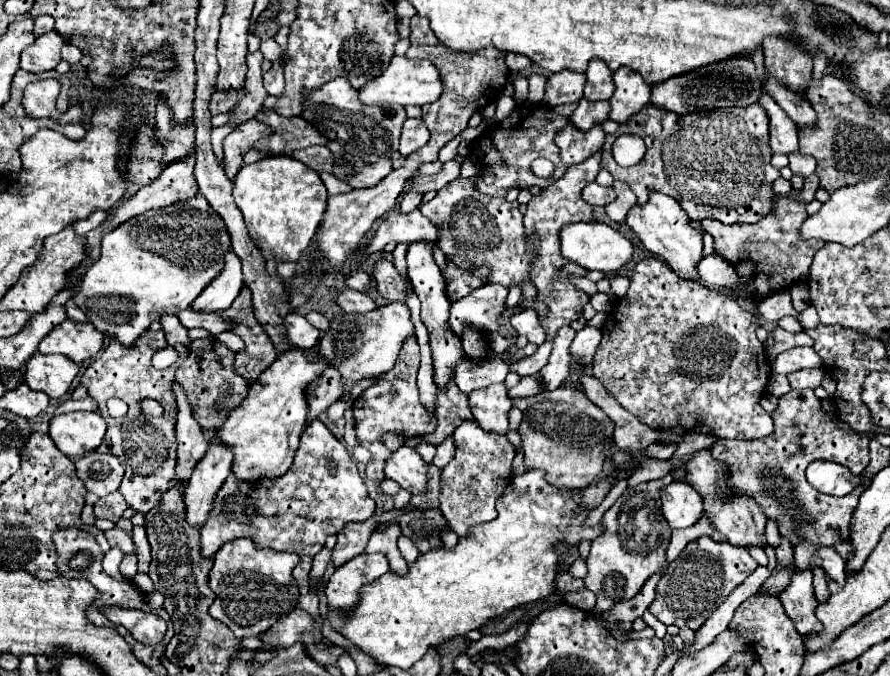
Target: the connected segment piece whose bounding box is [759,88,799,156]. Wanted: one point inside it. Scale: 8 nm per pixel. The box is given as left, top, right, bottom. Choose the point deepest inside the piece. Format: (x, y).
(783, 132)

